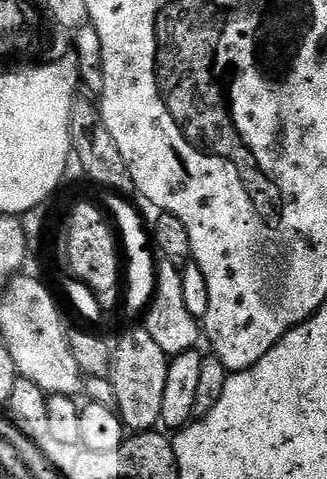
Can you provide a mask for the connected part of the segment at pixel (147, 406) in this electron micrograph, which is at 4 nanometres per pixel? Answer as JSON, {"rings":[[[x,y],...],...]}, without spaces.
{"rings":[[[144,329],[130,331],[119,343],[113,344],[114,356],[110,384],[114,390],[114,407],[127,432],[153,431],[161,424],[164,409],[164,384],[168,382],[170,359],[152,341],[152,333]]]}

